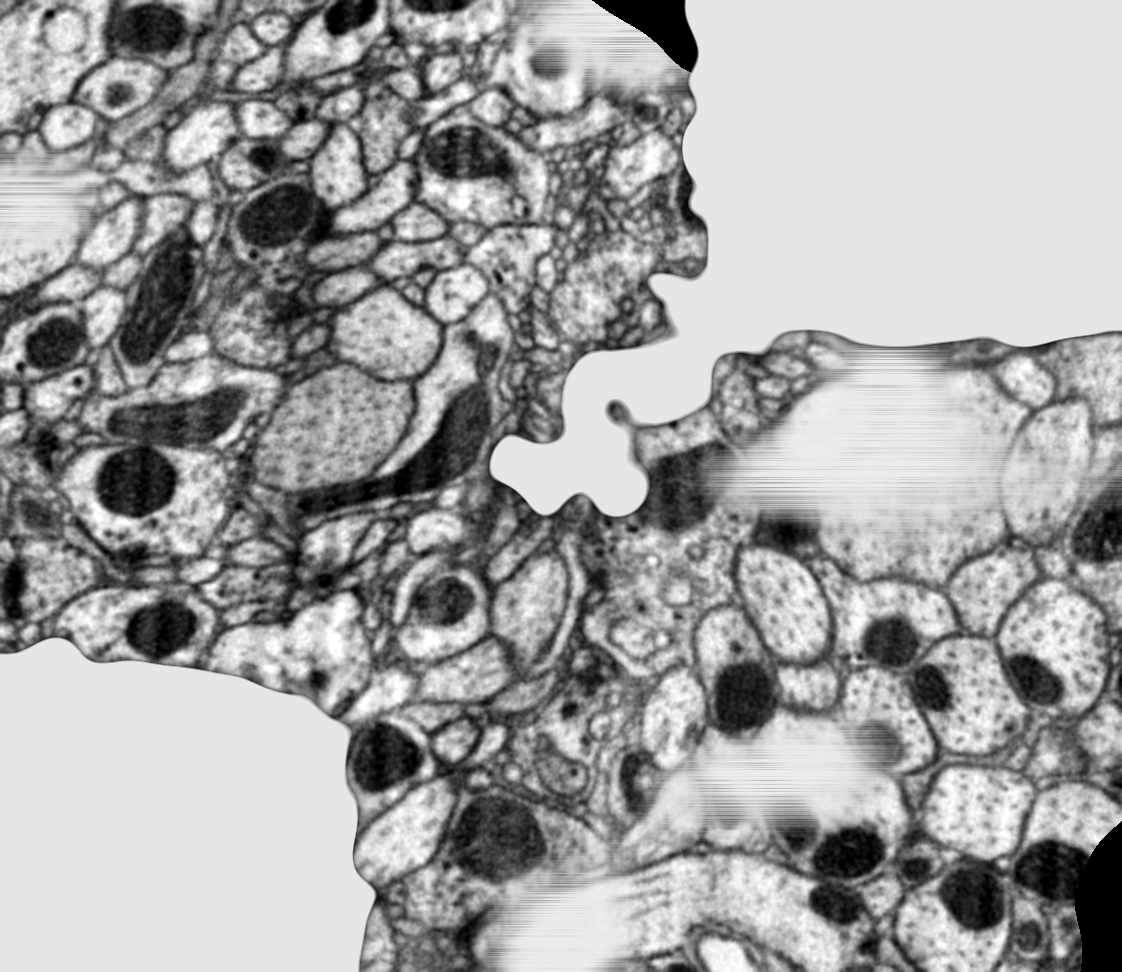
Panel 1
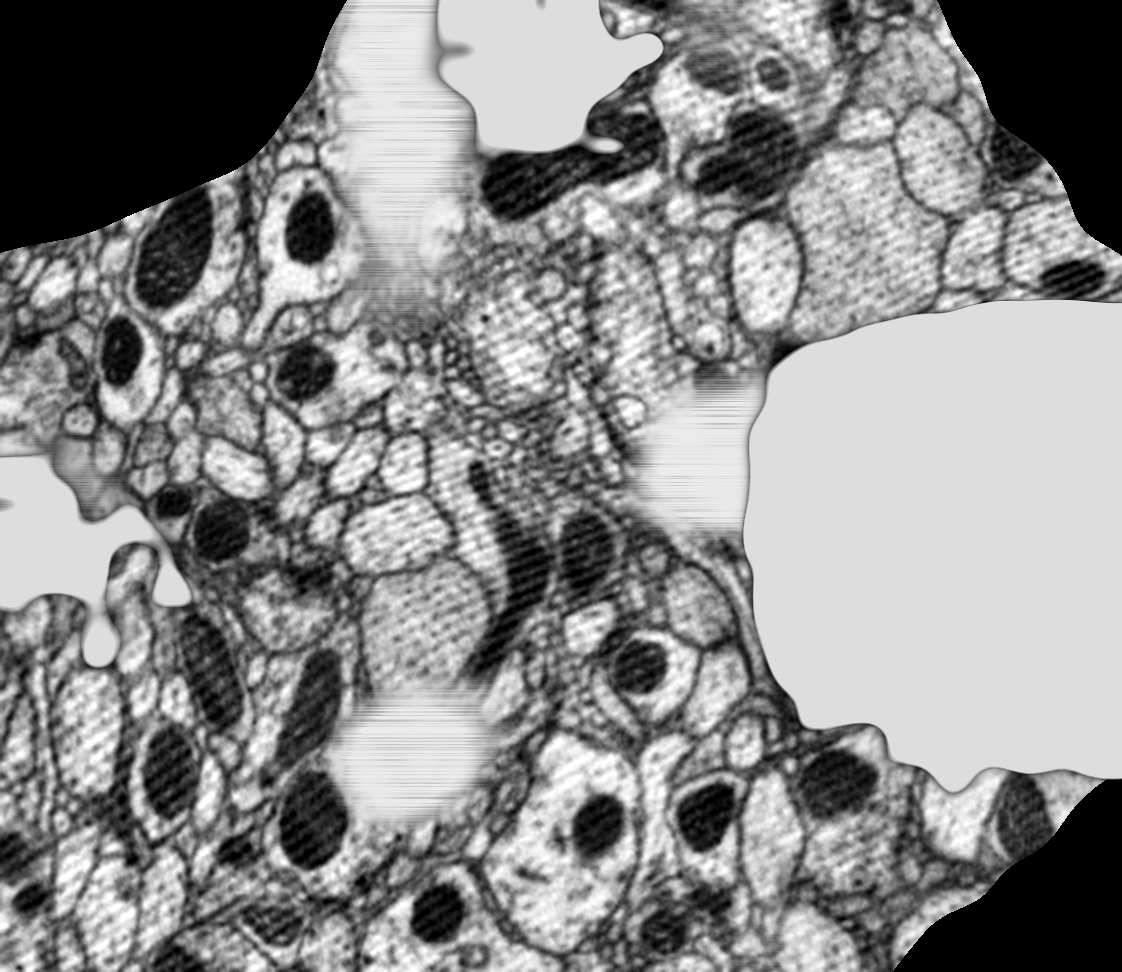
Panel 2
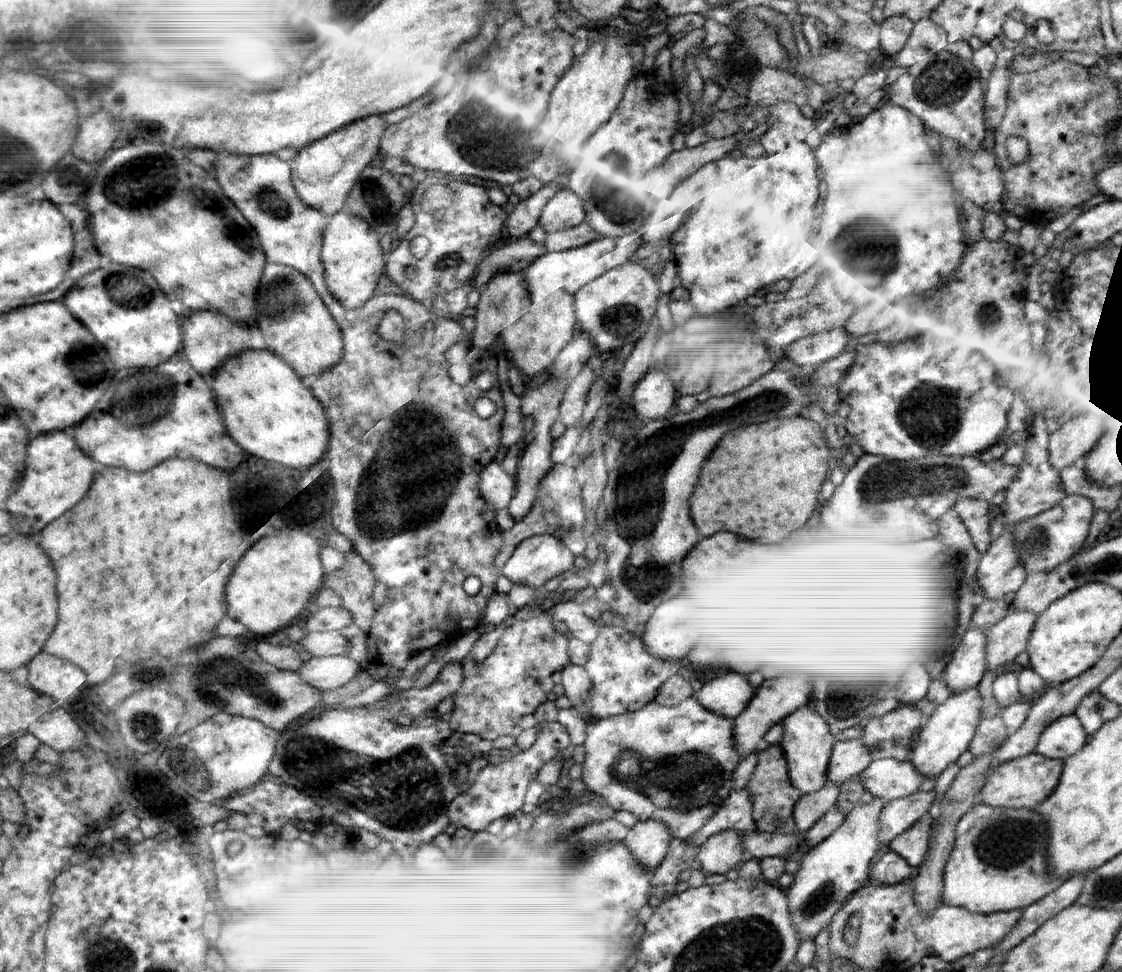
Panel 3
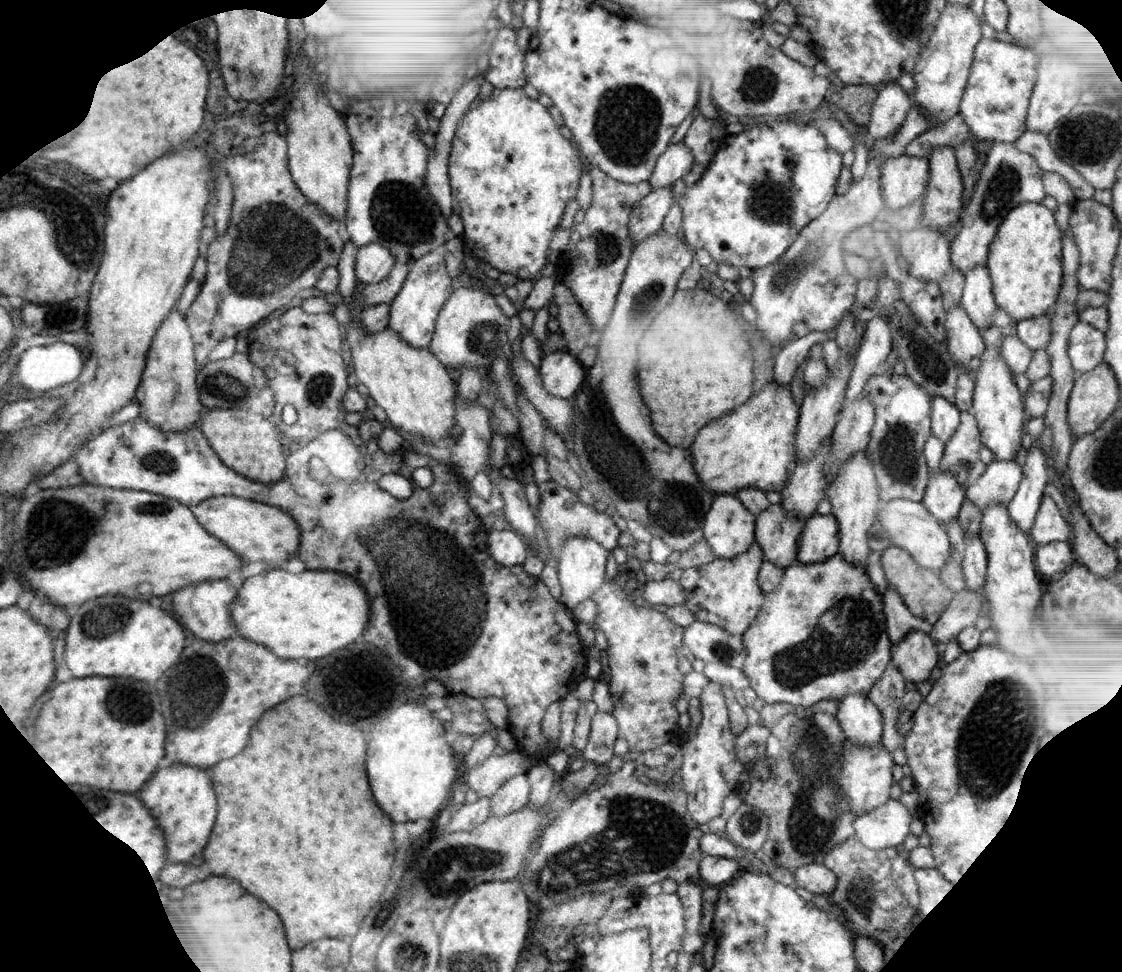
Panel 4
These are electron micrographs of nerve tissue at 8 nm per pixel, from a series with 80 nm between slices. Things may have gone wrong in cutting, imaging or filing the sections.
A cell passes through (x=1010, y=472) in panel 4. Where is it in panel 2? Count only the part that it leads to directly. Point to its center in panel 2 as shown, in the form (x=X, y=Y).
(x=144, y=481)

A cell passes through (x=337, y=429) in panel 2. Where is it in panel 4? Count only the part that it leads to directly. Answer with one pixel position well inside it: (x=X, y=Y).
(x=820, y=541)

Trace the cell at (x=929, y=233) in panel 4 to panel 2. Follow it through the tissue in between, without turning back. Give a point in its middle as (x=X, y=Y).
(x=175, y=701)

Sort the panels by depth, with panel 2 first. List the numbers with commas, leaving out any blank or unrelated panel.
2, 1, 3, 4

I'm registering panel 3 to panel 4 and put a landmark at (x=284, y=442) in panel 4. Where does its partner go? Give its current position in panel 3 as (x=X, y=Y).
(x=382, y=279)

